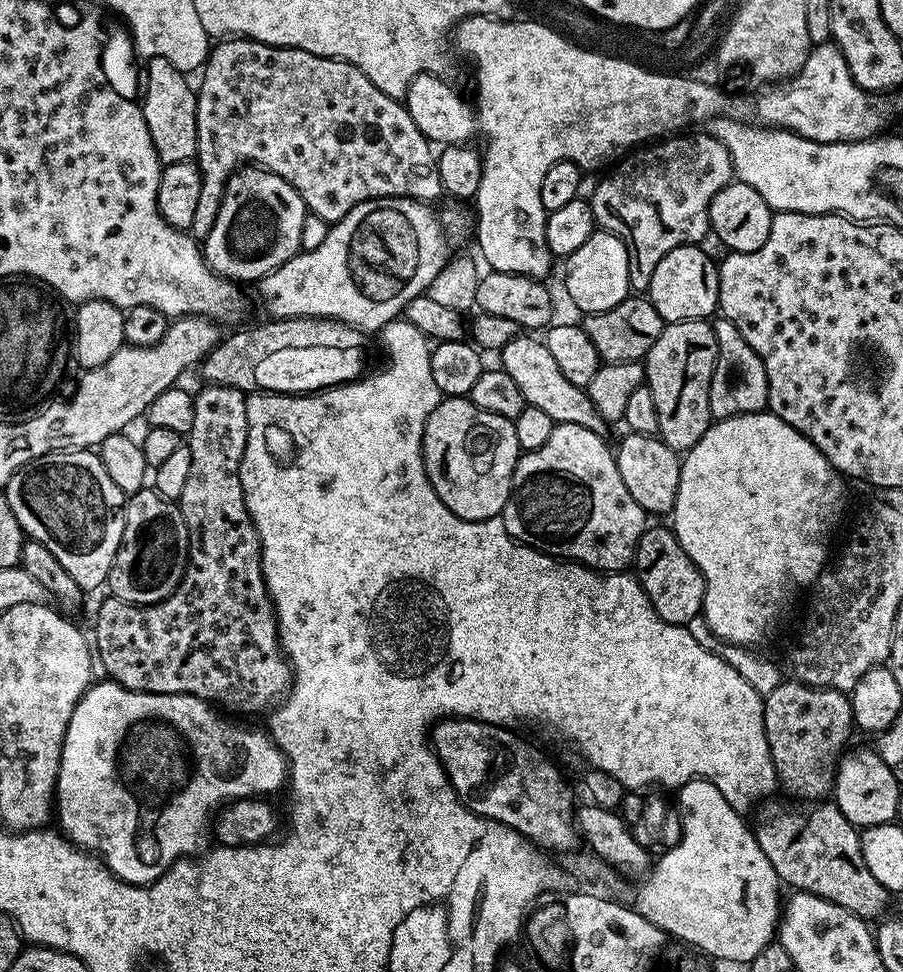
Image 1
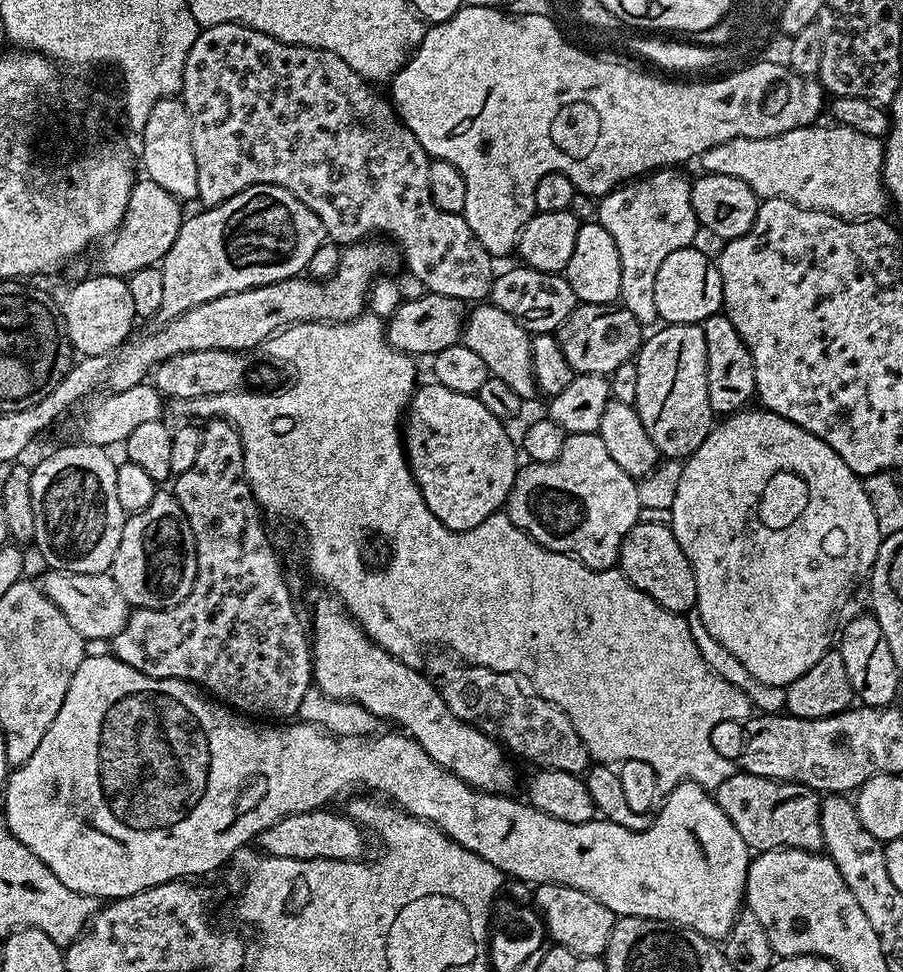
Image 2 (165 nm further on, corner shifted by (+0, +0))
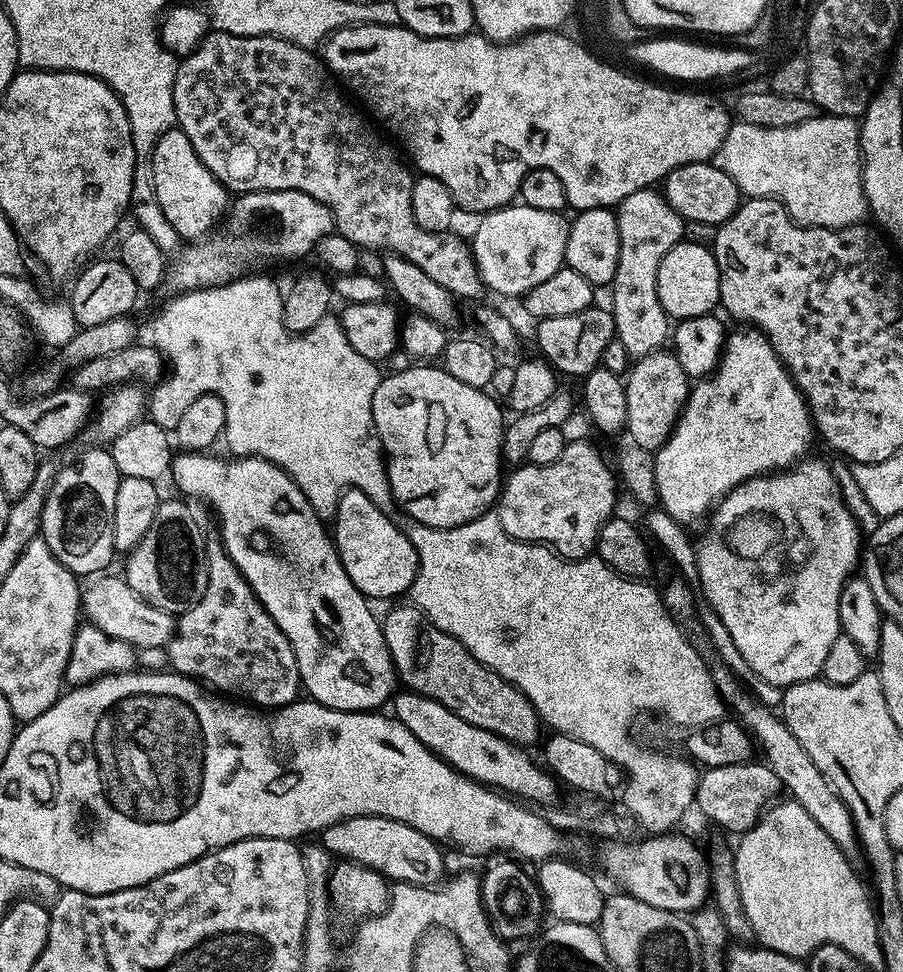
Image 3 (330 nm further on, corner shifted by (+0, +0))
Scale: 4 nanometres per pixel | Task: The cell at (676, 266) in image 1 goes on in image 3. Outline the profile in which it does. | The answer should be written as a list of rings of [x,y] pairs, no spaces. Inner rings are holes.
[[[683,241],[675,244],[658,266],[658,302],[673,321],[707,316],[720,304],[720,271],[716,253],[706,245]]]

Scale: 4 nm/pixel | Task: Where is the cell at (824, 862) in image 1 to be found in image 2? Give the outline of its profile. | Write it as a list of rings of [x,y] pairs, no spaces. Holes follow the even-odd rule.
[[[738,770],[722,786],[714,789],[716,805],[734,822],[734,830],[742,834],[742,842],[753,853],[771,852],[778,848],[797,848],[819,853],[824,846],[820,821],[821,797],[813,788],[794,784],[791,780],[771,780]]]

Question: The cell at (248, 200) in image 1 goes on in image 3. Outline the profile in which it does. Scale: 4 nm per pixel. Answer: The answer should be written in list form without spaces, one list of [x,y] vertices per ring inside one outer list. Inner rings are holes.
[[[278,190],[277,192],[246,192],[237,195],[231,201],[230,207],[219,225],[218,230],[213,231],[211,234],[204,237],[203,240],[198,240],[184,246],[180,252],[180,257],[176,261],[171,261],[170,267],[166,272],[166,288],[169,288],[169,293],[179,294],[182,292],[193,292],[199,288],[217,288],[223,284],[228,284],[231,280],[243,278],[253,270],[264,270],[267,264],[276,264],[279,260],[300,260],[303,256],[311,257],[313,255],[316,244],[322,240],[324,236],[331,236],[334,232],[334,221],[332,212],[322,202],[318,202],[318,198],[310,198],[310,194],[299,192],[298,190]]]

